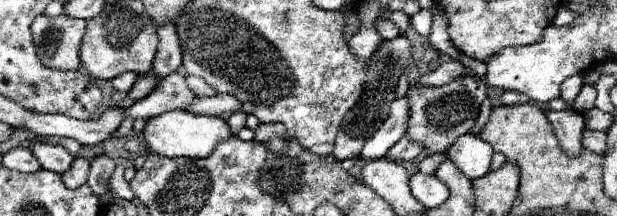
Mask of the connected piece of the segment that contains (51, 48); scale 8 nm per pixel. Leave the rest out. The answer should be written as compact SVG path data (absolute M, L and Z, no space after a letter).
M37 16L31 24L33 42L37 46L37 56L47 68L55 70L79 70L79 46L85 34L85 20L71 16Z

